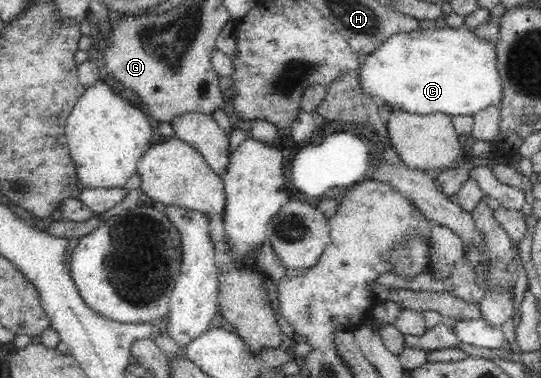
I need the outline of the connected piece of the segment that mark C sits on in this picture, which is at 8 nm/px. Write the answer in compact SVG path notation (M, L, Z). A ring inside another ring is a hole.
M465 26L434 30L417 28L408 33L389 36L381 46L361 57L357 83L361 91L377 99L380 106L389 106L391 110L403 110L418 116L436 113L449 117L472 116L489 106L500 107L501 103L501 81L497 75L495 47L477 39L473 31Z

